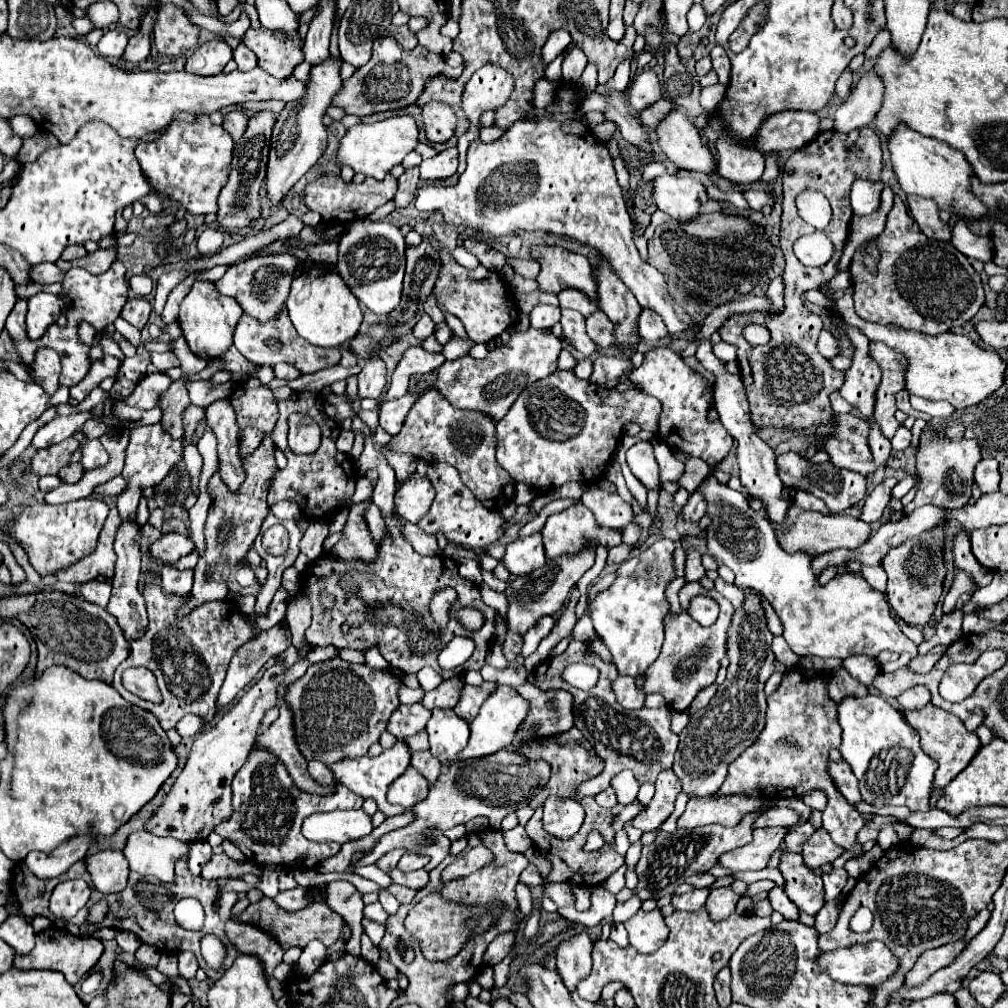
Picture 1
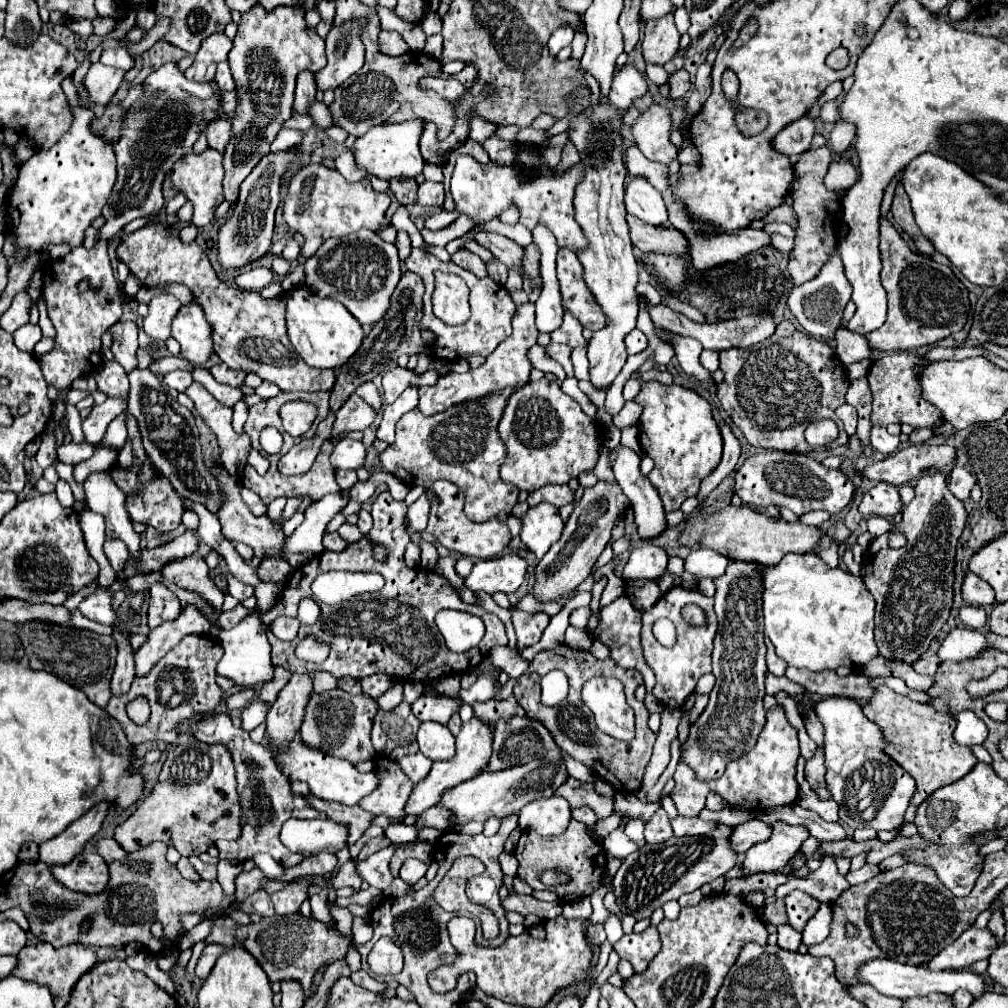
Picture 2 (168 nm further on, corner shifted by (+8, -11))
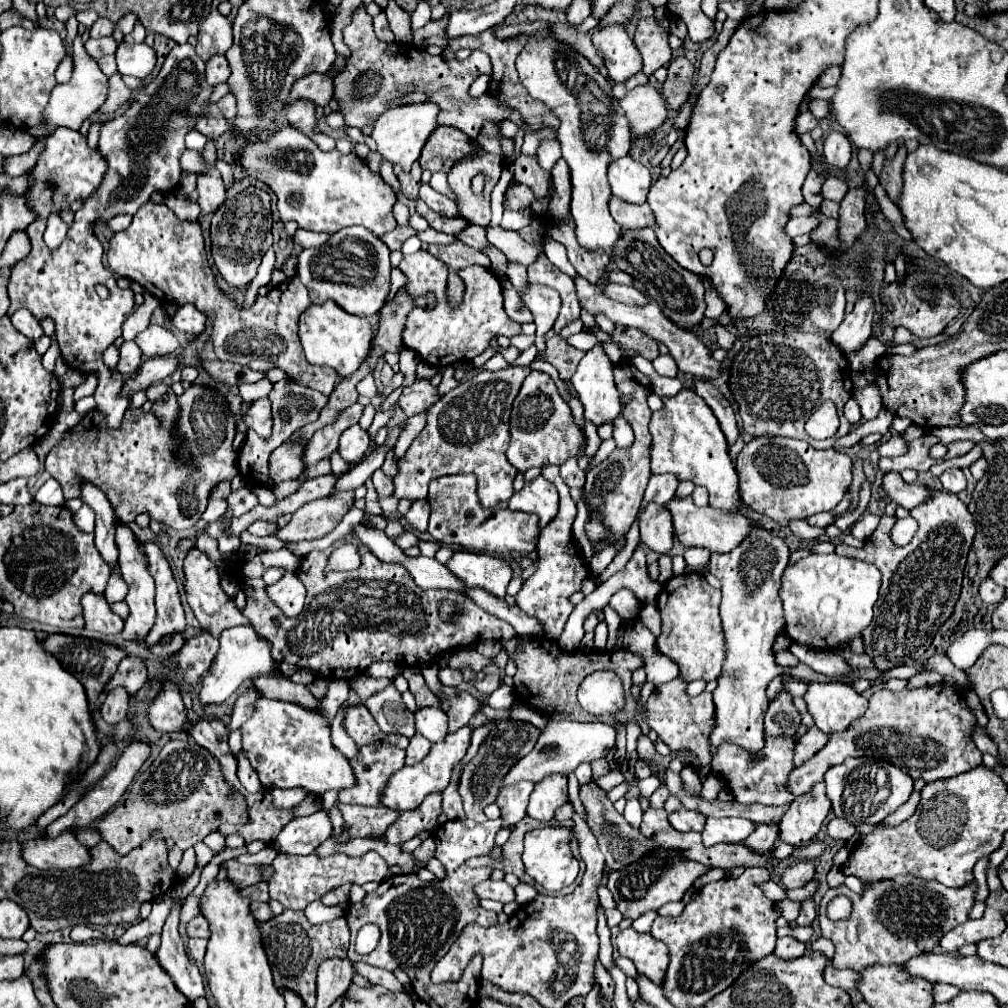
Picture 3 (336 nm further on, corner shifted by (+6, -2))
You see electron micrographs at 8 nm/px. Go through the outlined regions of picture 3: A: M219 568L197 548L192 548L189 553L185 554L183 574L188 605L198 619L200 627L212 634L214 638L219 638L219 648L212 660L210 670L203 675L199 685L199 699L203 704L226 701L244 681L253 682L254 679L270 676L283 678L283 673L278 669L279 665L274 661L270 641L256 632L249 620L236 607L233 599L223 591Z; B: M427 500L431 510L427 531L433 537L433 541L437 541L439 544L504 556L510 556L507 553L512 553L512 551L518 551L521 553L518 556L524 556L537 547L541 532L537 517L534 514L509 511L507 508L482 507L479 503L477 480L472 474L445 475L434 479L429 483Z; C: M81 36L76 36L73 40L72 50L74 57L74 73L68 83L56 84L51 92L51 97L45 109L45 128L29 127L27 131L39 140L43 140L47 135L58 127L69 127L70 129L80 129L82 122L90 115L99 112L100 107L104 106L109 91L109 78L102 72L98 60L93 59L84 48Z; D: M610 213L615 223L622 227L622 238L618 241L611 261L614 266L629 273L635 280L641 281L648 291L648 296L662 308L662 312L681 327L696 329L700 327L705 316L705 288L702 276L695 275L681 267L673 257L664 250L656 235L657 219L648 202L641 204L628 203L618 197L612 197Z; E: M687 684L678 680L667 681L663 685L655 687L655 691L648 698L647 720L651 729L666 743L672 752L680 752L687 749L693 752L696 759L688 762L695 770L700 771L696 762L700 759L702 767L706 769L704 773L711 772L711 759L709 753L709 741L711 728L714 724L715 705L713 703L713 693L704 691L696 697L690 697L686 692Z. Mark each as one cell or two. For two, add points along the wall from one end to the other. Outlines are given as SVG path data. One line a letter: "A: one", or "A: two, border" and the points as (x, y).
A: two, border (250, 626), (239, 624), (227, 627), (219, 637)
B: one
C: one
D: two, border (623, 230), (641, 229), (648, 226), (654, 230)
E: one

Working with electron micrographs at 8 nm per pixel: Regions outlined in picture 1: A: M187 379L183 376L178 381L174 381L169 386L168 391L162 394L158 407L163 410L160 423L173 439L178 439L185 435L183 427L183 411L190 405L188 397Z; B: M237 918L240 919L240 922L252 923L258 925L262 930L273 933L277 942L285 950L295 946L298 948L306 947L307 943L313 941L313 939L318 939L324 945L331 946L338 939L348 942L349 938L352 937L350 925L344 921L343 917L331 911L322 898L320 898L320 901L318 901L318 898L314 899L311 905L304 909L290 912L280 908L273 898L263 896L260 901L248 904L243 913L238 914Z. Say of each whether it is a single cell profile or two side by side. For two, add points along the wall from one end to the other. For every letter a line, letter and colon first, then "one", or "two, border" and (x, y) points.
A: one
B: one

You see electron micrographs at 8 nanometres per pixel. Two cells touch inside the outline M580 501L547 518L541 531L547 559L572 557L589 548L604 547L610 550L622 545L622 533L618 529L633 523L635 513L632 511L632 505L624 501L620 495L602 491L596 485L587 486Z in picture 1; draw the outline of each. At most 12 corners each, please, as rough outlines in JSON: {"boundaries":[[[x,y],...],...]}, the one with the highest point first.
{"boundaries":[[[587,486],[580,500],[596,524],[622,529],[634,511],[618,494]],[[582,502],[550,515],[541,533],[547,559],[622,545]]]}

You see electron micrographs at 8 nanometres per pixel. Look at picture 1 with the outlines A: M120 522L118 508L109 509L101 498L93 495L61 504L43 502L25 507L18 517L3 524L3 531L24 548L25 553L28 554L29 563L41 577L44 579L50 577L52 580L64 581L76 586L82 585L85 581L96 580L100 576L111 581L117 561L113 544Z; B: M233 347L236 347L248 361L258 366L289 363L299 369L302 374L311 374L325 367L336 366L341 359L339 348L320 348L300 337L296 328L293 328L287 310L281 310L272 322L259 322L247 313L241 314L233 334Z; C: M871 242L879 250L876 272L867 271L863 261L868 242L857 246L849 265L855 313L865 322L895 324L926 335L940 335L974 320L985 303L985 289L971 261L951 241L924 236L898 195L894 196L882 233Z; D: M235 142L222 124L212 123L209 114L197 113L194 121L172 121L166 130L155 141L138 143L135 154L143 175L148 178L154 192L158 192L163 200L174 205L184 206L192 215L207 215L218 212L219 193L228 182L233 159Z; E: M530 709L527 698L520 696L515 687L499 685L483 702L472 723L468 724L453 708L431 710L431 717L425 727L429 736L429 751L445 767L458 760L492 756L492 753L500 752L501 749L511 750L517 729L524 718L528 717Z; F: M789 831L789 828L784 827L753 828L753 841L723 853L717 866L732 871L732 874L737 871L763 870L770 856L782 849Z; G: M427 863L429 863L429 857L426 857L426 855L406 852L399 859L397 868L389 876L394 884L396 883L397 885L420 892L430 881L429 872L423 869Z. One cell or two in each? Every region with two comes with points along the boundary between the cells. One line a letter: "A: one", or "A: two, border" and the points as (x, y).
A: two, border (109, 509), (98, 533), (95, 548), (75, 563), (52, 572), (50, 576)
B: one
C: one
D: one
E: two, border (469, 724), (468, 740), (453, 761)
F: one
G: two, border (397, 868), (403, 872), (422, 868)

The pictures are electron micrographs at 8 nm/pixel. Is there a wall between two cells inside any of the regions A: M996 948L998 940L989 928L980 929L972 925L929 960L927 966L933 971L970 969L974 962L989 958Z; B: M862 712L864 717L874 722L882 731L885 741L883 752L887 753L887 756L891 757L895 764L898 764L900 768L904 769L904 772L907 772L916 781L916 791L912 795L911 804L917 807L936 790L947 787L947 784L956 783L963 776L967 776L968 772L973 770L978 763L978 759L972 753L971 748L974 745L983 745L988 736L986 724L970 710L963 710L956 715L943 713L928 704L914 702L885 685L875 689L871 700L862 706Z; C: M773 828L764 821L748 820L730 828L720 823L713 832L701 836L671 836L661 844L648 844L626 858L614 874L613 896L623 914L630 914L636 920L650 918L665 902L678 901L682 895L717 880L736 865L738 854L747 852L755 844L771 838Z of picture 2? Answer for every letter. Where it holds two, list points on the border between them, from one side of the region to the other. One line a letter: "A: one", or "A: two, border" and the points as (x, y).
A: one
B: two, border (955, 715), (956, 724), (952, 737), (958, 743), (966, 745), (970, 749)
C: two, border (732, 828), (727, 839), (730, 848), (737, 854)

